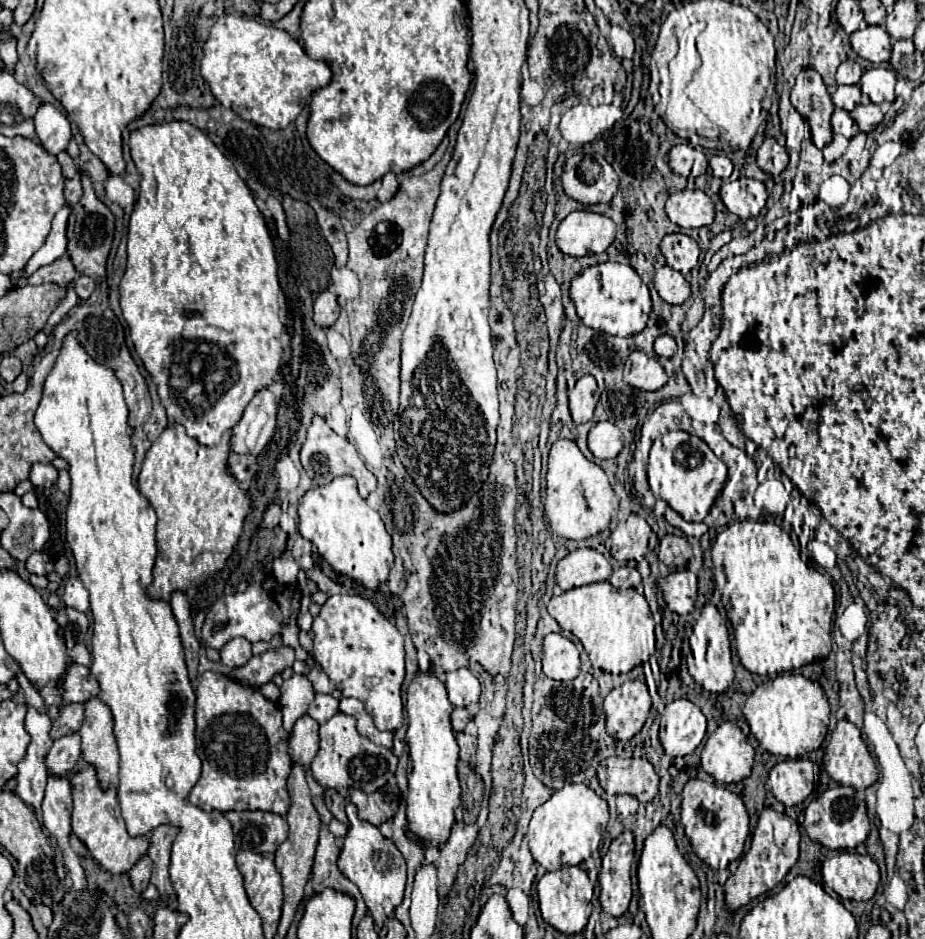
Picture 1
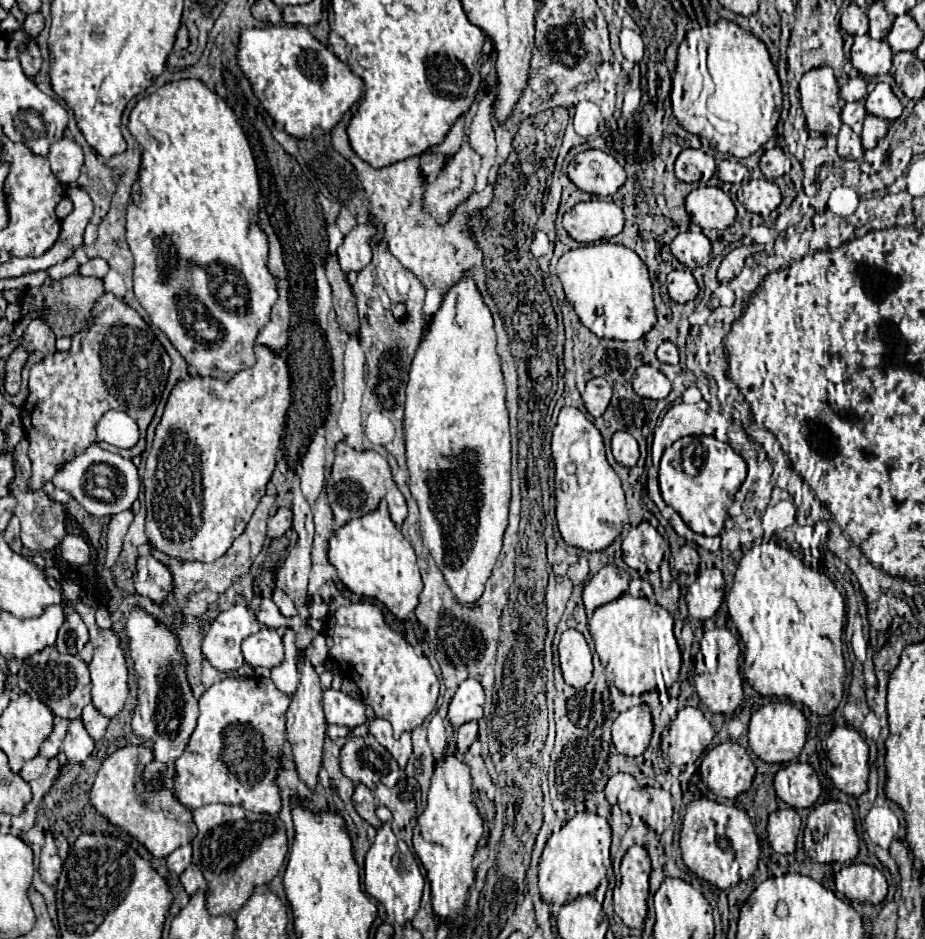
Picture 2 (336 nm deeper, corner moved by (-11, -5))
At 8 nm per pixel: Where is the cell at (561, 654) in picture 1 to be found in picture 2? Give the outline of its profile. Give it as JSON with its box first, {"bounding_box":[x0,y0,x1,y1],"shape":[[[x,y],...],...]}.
{"bounding_box":[558,630,592,688],"shape":[[[566,630],[558,644],[560,668],[566,684],[584,688],[592,678],[592,654],[586,638],[578,630]]]}

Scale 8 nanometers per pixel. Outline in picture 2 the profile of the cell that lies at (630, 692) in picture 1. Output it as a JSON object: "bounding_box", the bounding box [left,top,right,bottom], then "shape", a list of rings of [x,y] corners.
{"bounding_box":[612,704,652,756],"shape":[[[648,704],[620,712],[612,724],[612,742],[620,754],[640,756],[652,738],[652,714]]]}

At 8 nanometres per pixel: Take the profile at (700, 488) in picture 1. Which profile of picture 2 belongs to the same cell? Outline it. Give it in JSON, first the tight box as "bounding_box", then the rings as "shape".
{"bounding_box":[660,436,746,536],"shape":[[[686,436],[666,448],[661,457],[660,491],[664,502],[672,506],[696,534],[718,536],[724,528],[728,506],[746,475],[746,462],[730,444],[718,442],[712,436]]]}

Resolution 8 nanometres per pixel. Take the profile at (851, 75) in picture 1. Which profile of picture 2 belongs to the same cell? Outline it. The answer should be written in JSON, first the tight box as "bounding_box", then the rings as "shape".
{"bounding_box":[840,76,866,102],"shape":[[[862,76],[850,78],[842,88],[840,88],[840,96],[846,102],[854,102],[854,100],[864,100],[866,98],[866,80]]]}

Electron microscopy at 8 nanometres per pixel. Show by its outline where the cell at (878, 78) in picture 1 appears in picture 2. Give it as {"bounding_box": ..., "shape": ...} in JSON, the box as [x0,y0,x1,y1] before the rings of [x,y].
{"bounding_box":[866,82,902,120],"shape":[[[876,82],[874,90],[866,98],[866,110],[868,114],[874,114],[878,118],[886,120],[896,120],[902,114],[902,104],[892,92],[890,84],[886,82]]]}

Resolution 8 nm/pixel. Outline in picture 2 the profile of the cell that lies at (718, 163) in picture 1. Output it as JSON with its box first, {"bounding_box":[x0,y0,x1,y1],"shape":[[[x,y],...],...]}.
{"bounding_box":[717,159,747,183],"shape":[[[725,159],[717,167],[719,179],[724,183],[740,183],[747,172],[747,168],[735,160]]]}

